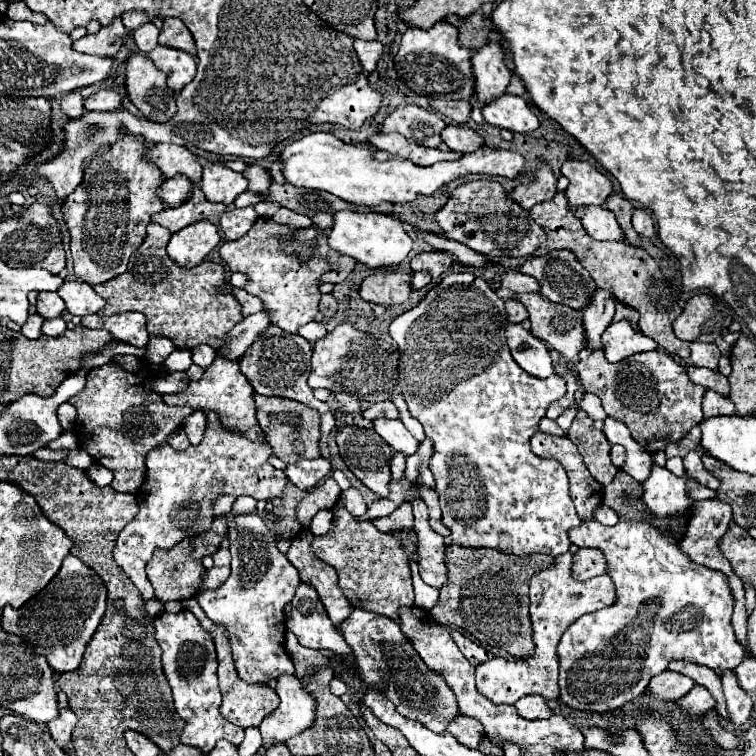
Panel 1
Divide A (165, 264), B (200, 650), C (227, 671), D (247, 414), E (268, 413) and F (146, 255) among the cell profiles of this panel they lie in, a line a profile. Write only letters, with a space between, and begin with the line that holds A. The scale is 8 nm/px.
A F
B
C
D
E

